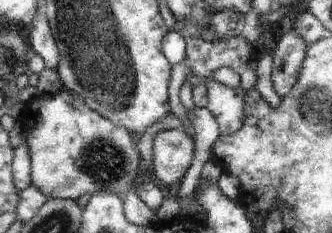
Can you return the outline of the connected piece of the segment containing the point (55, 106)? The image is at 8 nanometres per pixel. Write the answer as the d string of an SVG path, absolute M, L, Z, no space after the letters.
M66 88L58 94L38 94L18 116L28 142L32 186L48 199L77 201L84 194L106 191L124 198L139 173L137 139L127 128L92 110Z

